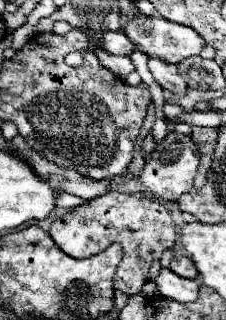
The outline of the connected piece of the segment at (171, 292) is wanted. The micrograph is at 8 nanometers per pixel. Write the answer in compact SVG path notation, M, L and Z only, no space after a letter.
M160 269L160 273L150 281L156 285L156 289L162 297L176 299L182 303L194 301L198 297L198 289L200 289L200 285L194 279L176 277L170 269Z

